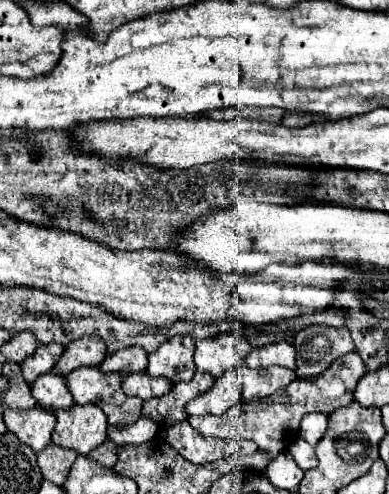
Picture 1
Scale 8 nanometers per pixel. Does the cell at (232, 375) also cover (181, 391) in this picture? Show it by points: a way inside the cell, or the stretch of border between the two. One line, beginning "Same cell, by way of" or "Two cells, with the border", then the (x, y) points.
Two cells, with the border (189, 416), (186, 412), (186, 406), (194, 398), (210, 390), (214, 385), (215, 379)

